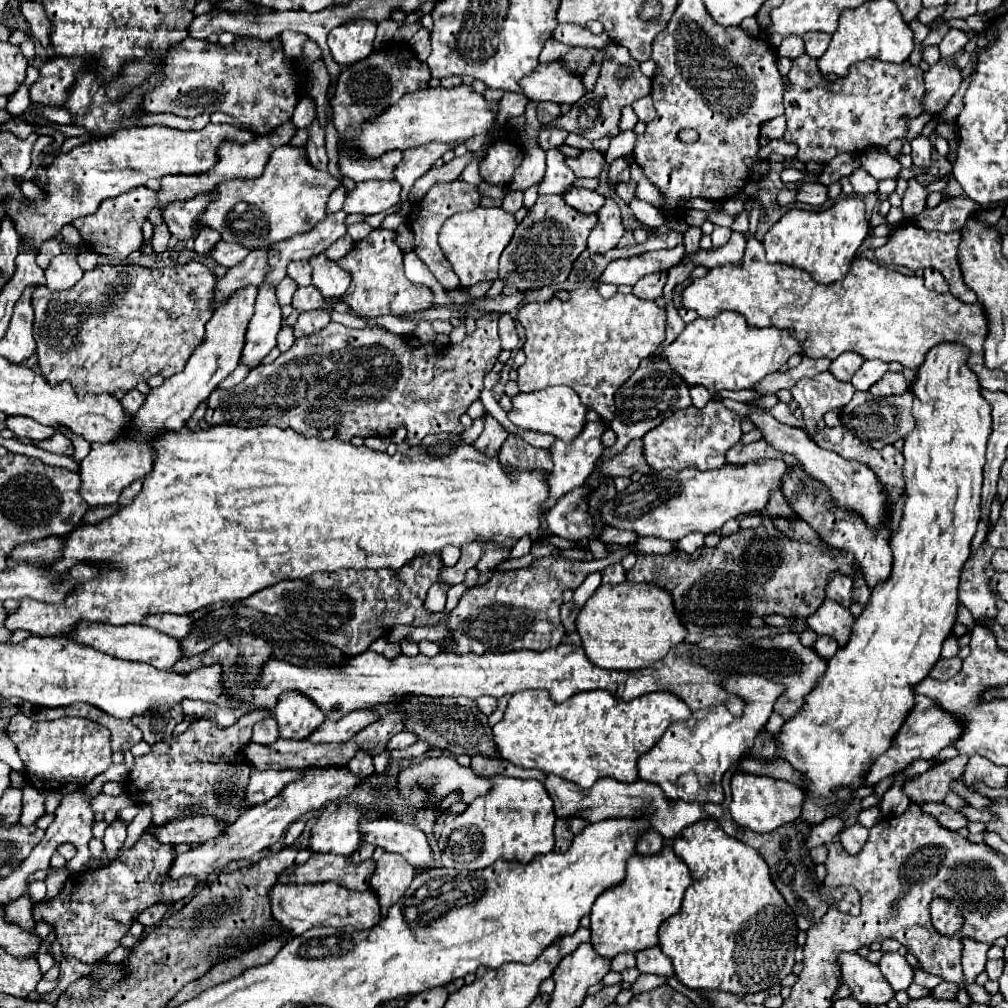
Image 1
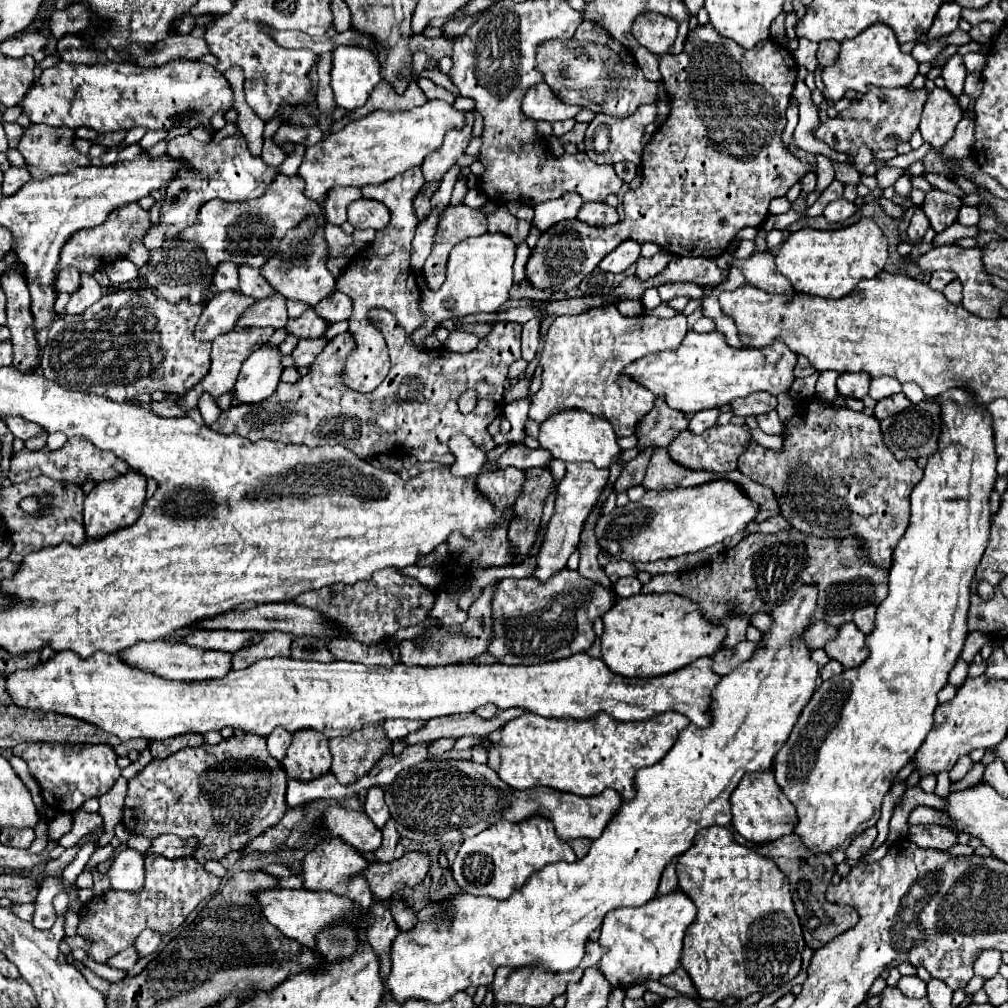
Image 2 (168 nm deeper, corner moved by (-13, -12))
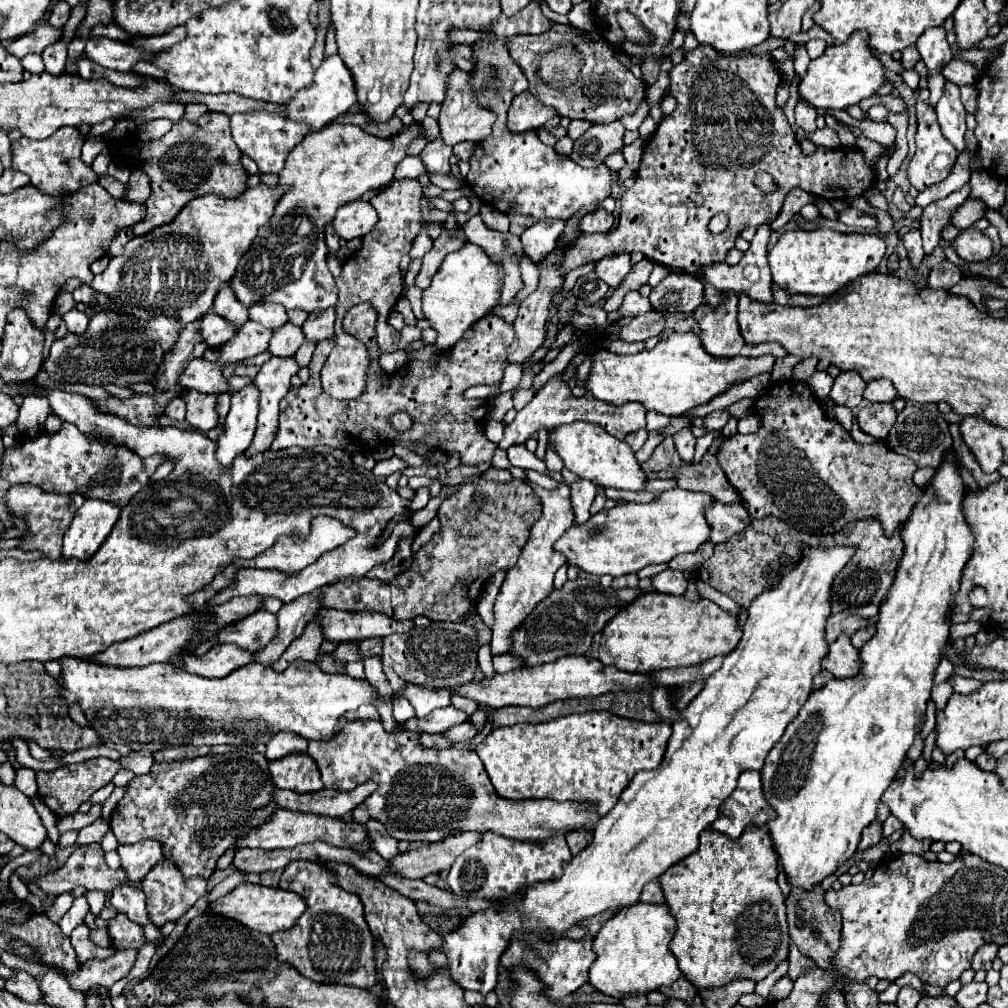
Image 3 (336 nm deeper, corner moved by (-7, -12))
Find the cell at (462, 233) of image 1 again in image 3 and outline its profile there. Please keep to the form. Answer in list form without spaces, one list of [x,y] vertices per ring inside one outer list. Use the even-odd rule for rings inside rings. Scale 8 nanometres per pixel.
[[[465,243],[459,251],[453,251],[445,257],[439,271],[433,275],[431,285],[423,291],[423,313],[431,327],[437,331],[437,349],[449,351],[463,337],[463,333],[477,319],[481,319],[481,315],[487,315],[497,305],[497,287],[501,287],[501,269],[497,267],[497,263],[489,263],[489,257],[485,255],[485,251],[481,251],[481,247]]]

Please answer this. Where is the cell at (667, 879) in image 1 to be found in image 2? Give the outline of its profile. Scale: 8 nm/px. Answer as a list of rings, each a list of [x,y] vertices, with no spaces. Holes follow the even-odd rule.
[[[681,889],[657,895],[641,907],[609,911],[601,925],[599,943],[605,947],[605,955],[599,961],[599,969],[613,987],[635,985],[645,979],[659,979],[661,975],[673,973],[679,967],[685,929],[695,921],[695,917],[697,907]]]

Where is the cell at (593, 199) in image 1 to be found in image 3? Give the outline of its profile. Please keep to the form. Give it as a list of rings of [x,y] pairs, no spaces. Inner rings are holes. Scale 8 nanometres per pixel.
[[[597,209],[589,215],[585,215],[585,219],[581,219],[581,229],[585,233],[607,233],[613,229],[613,215],[607,213],[605,209]]]

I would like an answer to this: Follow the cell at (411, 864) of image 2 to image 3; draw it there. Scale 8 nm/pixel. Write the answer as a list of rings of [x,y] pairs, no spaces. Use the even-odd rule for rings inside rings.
[[[461,833],[449,839],[423,845],[421,849],[401,853],[389,863],[397,873],[409,879],[423,879],[429,873],[441,873],[453,865],[453,861],[471,845],[481,839],[481,833]]]

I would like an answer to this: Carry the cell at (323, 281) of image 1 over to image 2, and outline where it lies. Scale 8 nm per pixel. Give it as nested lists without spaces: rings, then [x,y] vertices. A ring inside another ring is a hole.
[[[333,291],[333,295],[323,299],[315,307],[315,311],[317,311],[319,317],[327,319],[329,323],[337,323],[337,321],[351,317],[351,299],[341,291]]]

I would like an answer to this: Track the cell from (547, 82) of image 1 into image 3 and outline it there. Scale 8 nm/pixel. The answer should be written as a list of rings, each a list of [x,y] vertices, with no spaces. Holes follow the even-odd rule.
[[[525,91],[511,101],[511,107],[507,111],[507,127],[513,133],[533,131],[543,127],[555,115],[557,113],[551,107],[545,107],[539,99],[533,99],[533,95]]]

